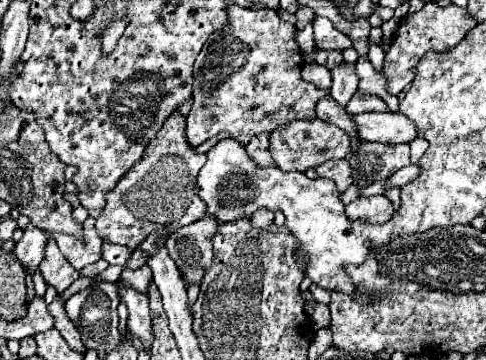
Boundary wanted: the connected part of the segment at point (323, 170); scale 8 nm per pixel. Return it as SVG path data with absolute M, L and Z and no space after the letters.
M341 159L341 161L325 161L325 163L321 163L319 167L315 167L315 171L317 171L319 177L333 179L333 181L337 183L337 189L339 189L341 193L353 183L353 177L351 177L349 161L347 161L347 159Z

